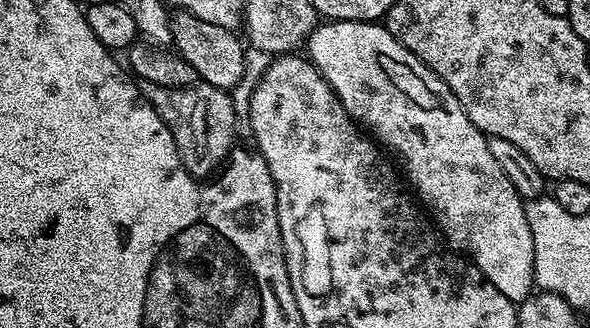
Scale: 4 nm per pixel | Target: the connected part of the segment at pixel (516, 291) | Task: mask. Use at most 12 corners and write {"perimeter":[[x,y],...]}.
{"perimeter":[[379,21],[305,55],[511,303],[525,201],[449,85]]}

